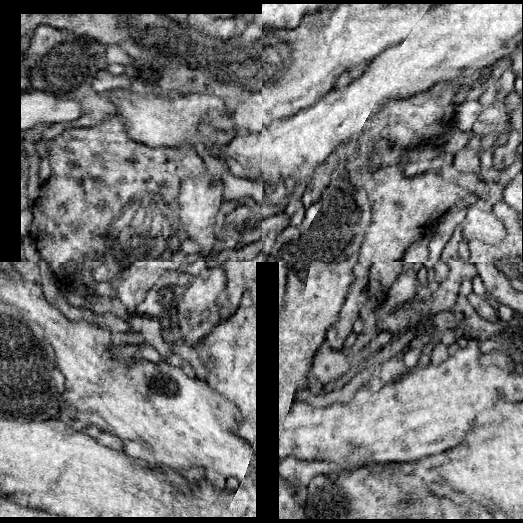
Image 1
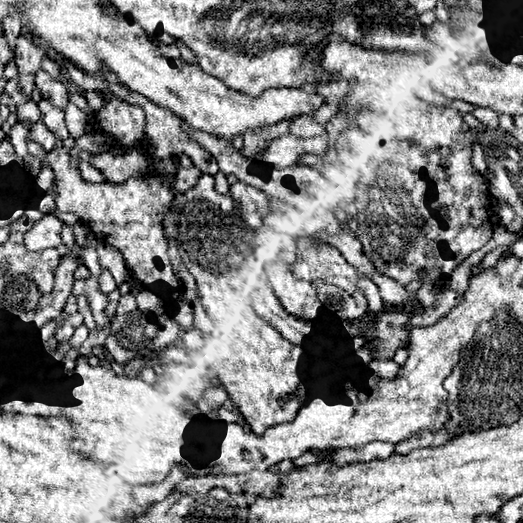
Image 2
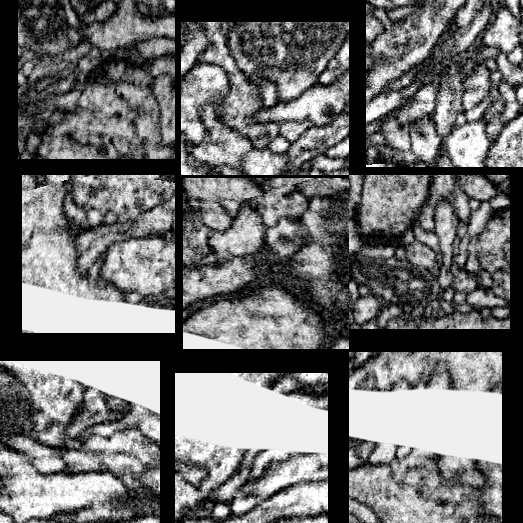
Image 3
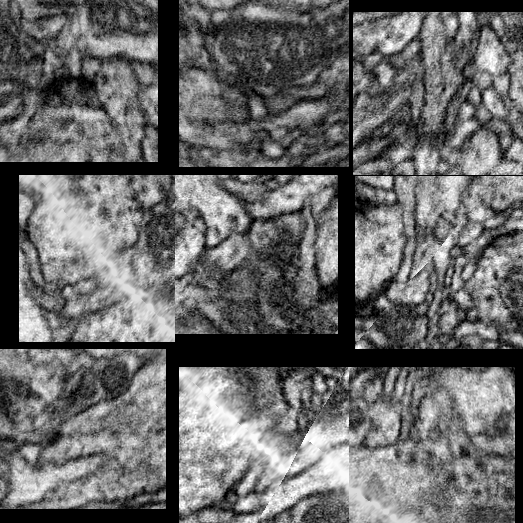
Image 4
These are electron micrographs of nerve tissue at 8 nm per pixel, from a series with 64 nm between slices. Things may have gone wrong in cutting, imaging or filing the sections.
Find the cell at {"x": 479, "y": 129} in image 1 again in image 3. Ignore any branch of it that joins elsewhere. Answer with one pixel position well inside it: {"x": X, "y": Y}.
{"x": 476, "y": 87}

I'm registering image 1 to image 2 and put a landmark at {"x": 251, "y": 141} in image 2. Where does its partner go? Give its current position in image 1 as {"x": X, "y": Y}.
{"x": 274, "y": 173}

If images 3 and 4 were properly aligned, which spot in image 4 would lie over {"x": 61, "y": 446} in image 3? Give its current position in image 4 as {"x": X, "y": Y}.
{"x": 53, "y": 432}

